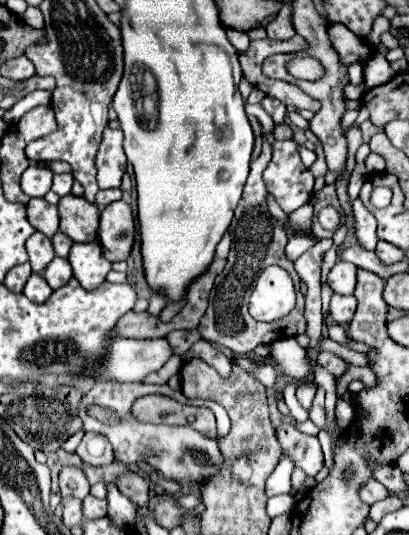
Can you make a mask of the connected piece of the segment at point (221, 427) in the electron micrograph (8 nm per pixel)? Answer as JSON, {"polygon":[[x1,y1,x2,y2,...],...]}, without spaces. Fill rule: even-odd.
{"polygon":[[206,401,204,405,206,405,206,407,210,407,214,413,218,413,218,435,220,435,220,437,228,435,228,429,230,429,230,419,228,419,226,409,224,409,222,405,214,403,214,401]]}

